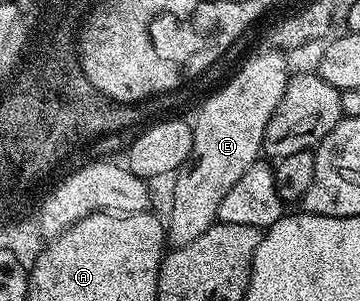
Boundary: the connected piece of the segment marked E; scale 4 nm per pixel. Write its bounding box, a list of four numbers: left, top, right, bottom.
[168,50,290,247]

